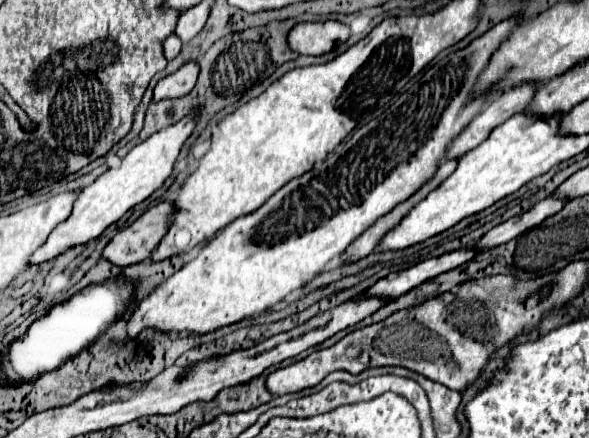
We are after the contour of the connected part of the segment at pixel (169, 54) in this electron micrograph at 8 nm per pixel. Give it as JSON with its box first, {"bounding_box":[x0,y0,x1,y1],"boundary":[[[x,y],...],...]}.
{"bounding_box":[164,34,182,60],"boundary":[[[170,34],[166,40],[164,40],[164,56],[166,60],[172,60],[178,52],[180,52],[182,44],[180,44],[180,38],[176,34]]]}

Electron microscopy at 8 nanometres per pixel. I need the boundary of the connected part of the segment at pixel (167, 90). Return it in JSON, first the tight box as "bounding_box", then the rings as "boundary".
{"bounding_box":[154,62,198,100],"boundary":[[[186,62],[178,72],[162,78],[154,88],[154,100],[166,100],[166,98],[182,98],[186,96],[198,78],[198,64]]]}

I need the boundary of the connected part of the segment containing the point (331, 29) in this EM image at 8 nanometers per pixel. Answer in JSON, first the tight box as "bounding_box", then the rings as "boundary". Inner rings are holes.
{"bounding_box":[288,20,350,56],"boundary":[[[328,20],[324,24],[298,24],[288,36],[288,44],[294,52],[306,56],[328,54],[340,42],[350,38],[350,28],[342,22]]]}

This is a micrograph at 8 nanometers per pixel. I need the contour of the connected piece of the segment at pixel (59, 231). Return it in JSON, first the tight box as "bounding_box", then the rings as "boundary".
{"bounding_box":[28,112,196,266],"boundary":[[[192,112],[190,116],[182,118],[180,122],[172,124],[172,126],[168,126],[168,128],[152,134],[142,144],[134,146],[122,158],[120,166],[106,170],[90,186],[86,186],[84,190],[80,190],[80,194],[78,194],[78,198],[76,198],[76,202],[72,206],[72,214],[52,230],[52,234],[44,242],[44,246],[40,246],[36,250],[36,254],[32,254],[32,258],[28,260],[28,264],[32,264],[32,266],[44,264],[48,260],[58,258],[60,254],[64,254],[66,250],[70,250],[74,246],[88,244],[90,240],[98,238],[110,224],[114,224],[116,220],[120,220],[130,208],[134,208],[136,204],[144,202],[172,174],[176,156],[180,154],[182,144],[186,142],[186,138],[190,136],[190,132],[194,130],[194,124],[196,124],[196,112]]]}

